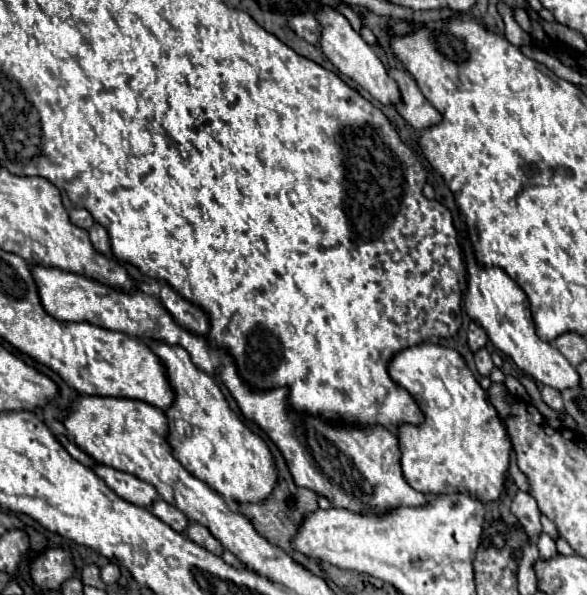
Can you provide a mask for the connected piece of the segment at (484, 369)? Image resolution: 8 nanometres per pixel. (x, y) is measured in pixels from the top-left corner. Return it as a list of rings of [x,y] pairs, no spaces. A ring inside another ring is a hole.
[[[480,349],[478,353],[474,353],[474,361],[476,361],[476,369],[482,377],[490,377],[490,373],[494,371],[494,363],[490,359],[490,353],[486,349]]]

